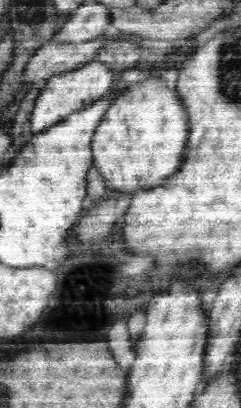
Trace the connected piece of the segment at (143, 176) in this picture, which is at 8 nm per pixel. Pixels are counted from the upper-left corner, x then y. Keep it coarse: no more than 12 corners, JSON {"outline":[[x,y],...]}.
{"outline":[[164,80],[127,85],[92,140],[110,190],[162,186],[189,115]]}

